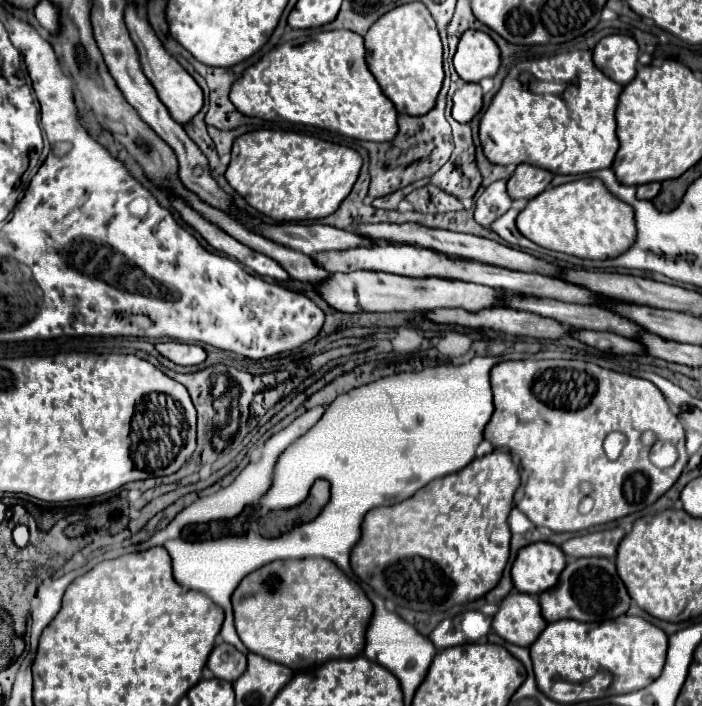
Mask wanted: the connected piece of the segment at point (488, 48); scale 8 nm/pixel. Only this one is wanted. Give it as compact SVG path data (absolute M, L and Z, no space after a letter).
M466 30L454 54L454 68L466 82L494 76L500 66L500 48L482 30Z

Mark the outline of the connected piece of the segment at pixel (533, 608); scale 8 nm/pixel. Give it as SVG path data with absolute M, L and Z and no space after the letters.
M512 590L500 604L498 614L492 620L494 632L510 644L532 646L540 632L548 626L542 618L536 596Z

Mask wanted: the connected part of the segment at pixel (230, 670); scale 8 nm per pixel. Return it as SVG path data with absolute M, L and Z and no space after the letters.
M220 642L214 646L210 658L208 658L208 668L214 672L218 680L228 680L234 682L246 672L246 654L236 650L232 644Z

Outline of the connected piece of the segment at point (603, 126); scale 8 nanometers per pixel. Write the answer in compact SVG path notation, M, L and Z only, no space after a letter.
M574 50L574 52L564 52L564 54L556 54L553 56L529 58L524 62L518 62L510 68L508 76L504 78L500 90L496 92L496 96L492 98L488 110L484 112L482 120L480 120L480 144L484 150L484 156L492 162L492 164L532 164L532 166L540 166L544 170L550 170L552 174L586 174L586 172L594 172L594 170L602 170L612 166L612 160L616 156L618 150L618 138L616 138L616 120L614 120L614 110L618 104L618 96L622 92L622 86L616 84L614 80L610 80L608 76L604 76L604 72L600 72L592 60L592 52L590 50Z

